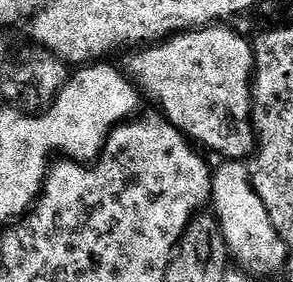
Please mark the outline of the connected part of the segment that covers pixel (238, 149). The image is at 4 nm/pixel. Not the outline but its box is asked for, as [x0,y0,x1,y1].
[124,23,256,161]

